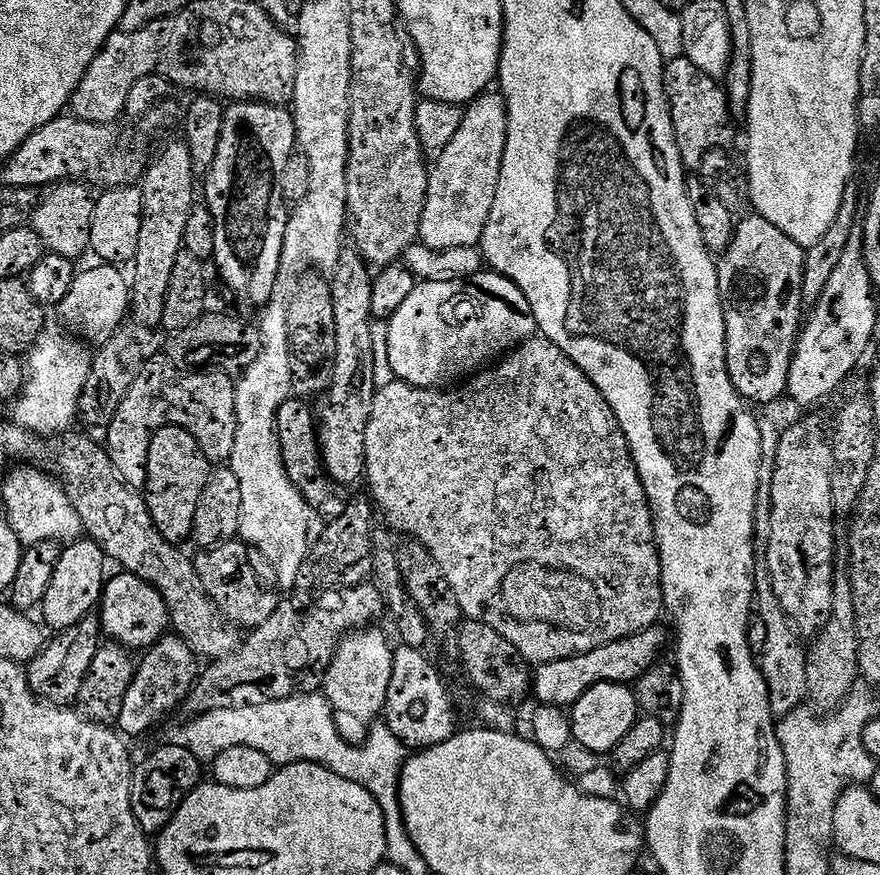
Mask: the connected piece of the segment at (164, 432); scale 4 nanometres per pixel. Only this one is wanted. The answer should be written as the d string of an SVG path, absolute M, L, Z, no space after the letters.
M169 426L159 428L152 433L152 441L148 443L148 480L142 489L148 502L148 509L152 515L154 526L171 544L179 545L180 540L188 540L192 535L194 526L194 514L198 510L198 502L202 498L202 490L206 486L210 475L210 465L204 456L204 451L198 446L198 442L185 428Z

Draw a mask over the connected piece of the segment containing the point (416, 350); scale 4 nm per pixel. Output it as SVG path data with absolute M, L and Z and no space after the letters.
M481 270L466 280L417 283L414 294L402 302L386 328L393 377L415 388L439 389L471 377L538 332L526 294L513 280L491 270Z

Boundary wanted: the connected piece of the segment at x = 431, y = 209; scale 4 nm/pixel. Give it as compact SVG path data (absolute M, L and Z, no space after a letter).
M485 90L467 105L462 126L450 138L450 146L431 165L419 243L433 250L479 245L498 190L507 129L508 111L499 91Z

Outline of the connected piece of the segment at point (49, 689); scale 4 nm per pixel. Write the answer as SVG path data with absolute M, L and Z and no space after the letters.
M99 615L83 616L74 626L61 628L53 636L56 637L53 640L51 637L39 656L27 665L28 685L40 699L50 704L68 706L79 701L82 682L90 670L90 662L94 662L94 654L102 646Z

